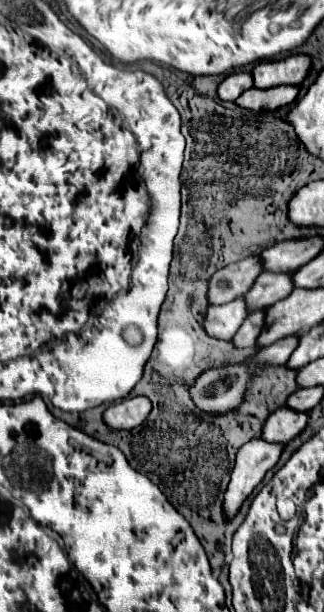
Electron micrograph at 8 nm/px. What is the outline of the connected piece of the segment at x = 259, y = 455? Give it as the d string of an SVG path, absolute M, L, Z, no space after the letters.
M260 437L242 445L236 453L236 463L230 475L228 489L224 493L224 513L226 519L232 519L246 497L256 489L256 485L264 479L264 475L278 463L282 453L282 445L278 443L262 443Z

